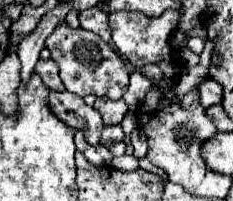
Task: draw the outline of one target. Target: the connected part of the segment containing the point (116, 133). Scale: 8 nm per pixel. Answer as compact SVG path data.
M107 125L103 129L103 135L101 135L101 143L103 145L109 145L109 143L117 143L117 141L123 141L123 129L121 125Z

